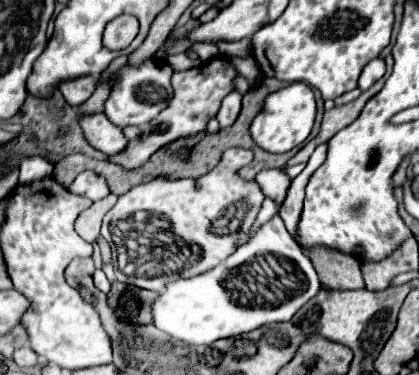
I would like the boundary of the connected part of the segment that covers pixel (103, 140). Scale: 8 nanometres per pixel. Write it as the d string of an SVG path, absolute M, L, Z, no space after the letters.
M93 114L93 116L81 118L79 124L83 128L87 142L93 148L97 148L109 156L115 156L115 154L127 150L129 142L127 142L125 134L121 132L119 126L111 124L105 114Z

